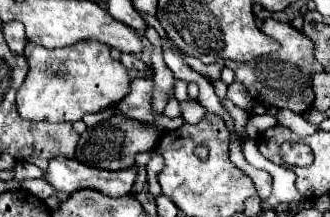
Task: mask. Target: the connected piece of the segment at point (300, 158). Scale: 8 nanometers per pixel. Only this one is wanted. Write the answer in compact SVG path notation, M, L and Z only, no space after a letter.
M285 142L279 148L279 156L283 158L285 164L289 166L309 166L313 162L311 148L307 144L295 144L295 142Z

